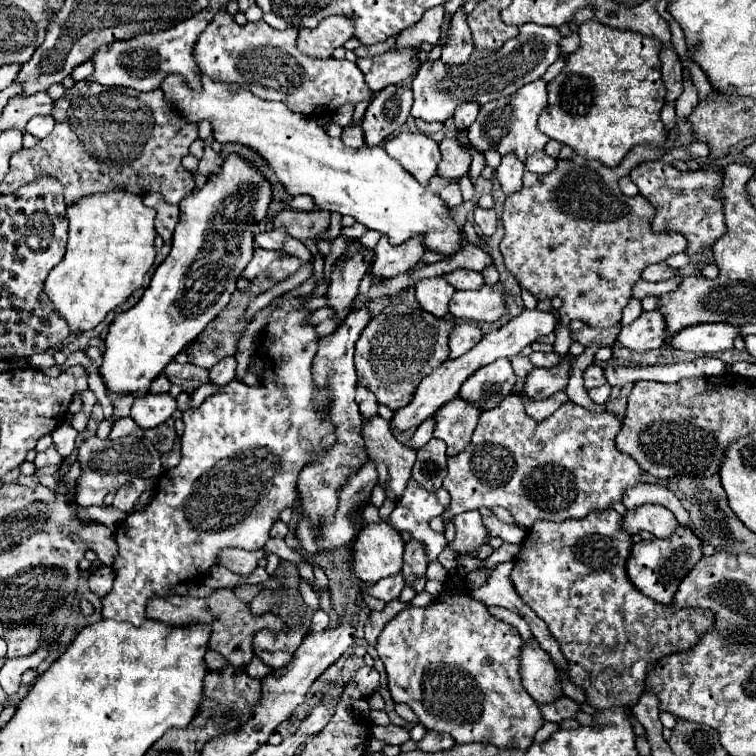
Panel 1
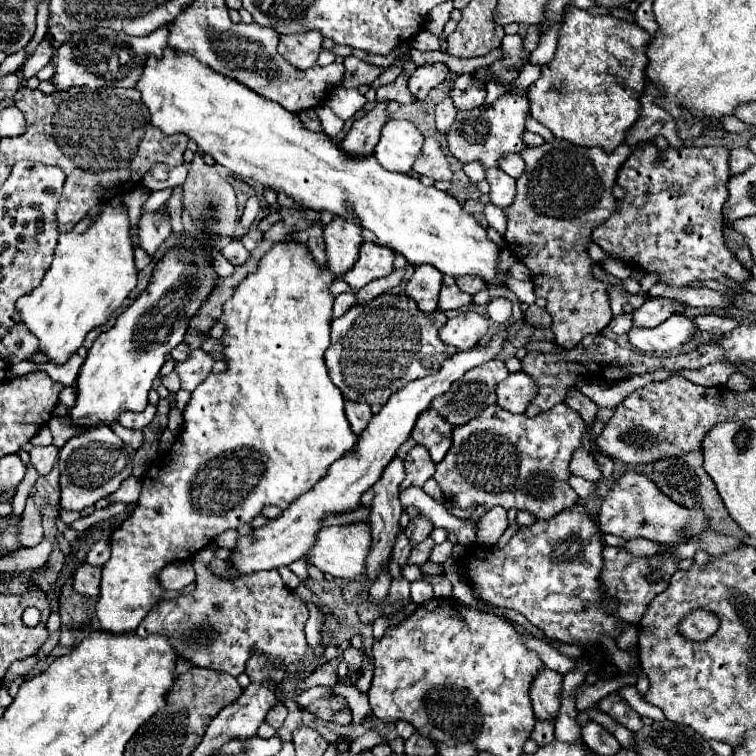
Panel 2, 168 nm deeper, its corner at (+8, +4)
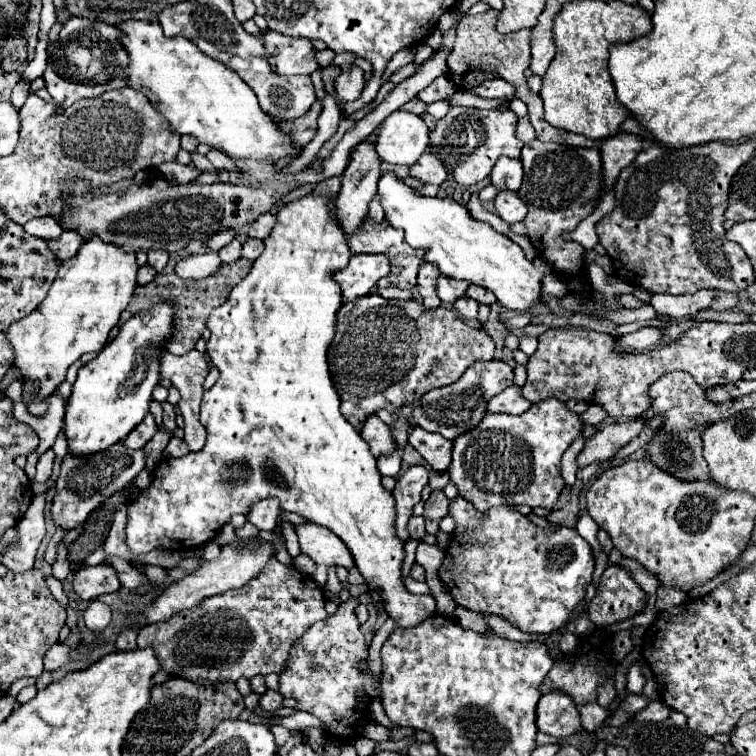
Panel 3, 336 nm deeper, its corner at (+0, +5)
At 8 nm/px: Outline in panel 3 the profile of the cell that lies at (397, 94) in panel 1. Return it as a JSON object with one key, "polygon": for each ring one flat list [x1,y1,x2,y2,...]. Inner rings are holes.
{"polygon":[[366,138,362,140,358,146,352,148,350,152,350,162,342,174,342,186,336,198,336,216,338,216,338,224,344,230,346,236,352,236,360,230,360,226,364,224,364,218,368,214,368,204,370,200,376,196,376,184,380,178,380,156,376,152,376,144]]}

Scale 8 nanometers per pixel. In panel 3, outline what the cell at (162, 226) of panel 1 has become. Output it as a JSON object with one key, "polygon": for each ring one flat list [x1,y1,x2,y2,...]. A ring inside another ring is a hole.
{"polygon":[[150,250,148,252,148,264,156,270,156,272,162,272,168,264,168,252,164,250]]}

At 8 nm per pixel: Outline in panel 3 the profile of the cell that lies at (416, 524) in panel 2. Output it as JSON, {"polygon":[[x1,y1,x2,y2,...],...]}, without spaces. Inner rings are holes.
{"polygon":[[432,492,432,496,426,500,424,504,424,520,440,520,442,516,448,514,448,498,444,496,444,492]]}

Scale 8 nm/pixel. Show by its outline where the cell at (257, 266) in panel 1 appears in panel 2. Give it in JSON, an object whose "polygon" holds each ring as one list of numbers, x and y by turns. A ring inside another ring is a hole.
{"polygon":[[230,241,230,243,222,243,220,253,232,263,232,265,242,265,244,261,248,261,250,251,244,249,244,245,240,245,240,241]]}

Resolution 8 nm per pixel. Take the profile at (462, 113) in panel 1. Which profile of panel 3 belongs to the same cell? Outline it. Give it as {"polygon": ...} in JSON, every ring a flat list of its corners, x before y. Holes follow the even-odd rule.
{"polygon":[[492,78,492,80,480,82,478,86,472,86,470,92,476,94,476,96,482,96,482,98,508,98,508,100,512,100,516,90,514,90,514,86,508,84,506,80,502,80,502,78]]}

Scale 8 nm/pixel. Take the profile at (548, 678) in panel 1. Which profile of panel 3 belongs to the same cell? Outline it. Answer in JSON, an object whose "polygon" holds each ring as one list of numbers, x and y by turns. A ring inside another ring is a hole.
{"polygon":[[550,690,542,694,536,712,538,712,536,718,538,730,550,736,566,738,570,734,576,734,582,728,580,714,576,710,574,700,562,690]]}

